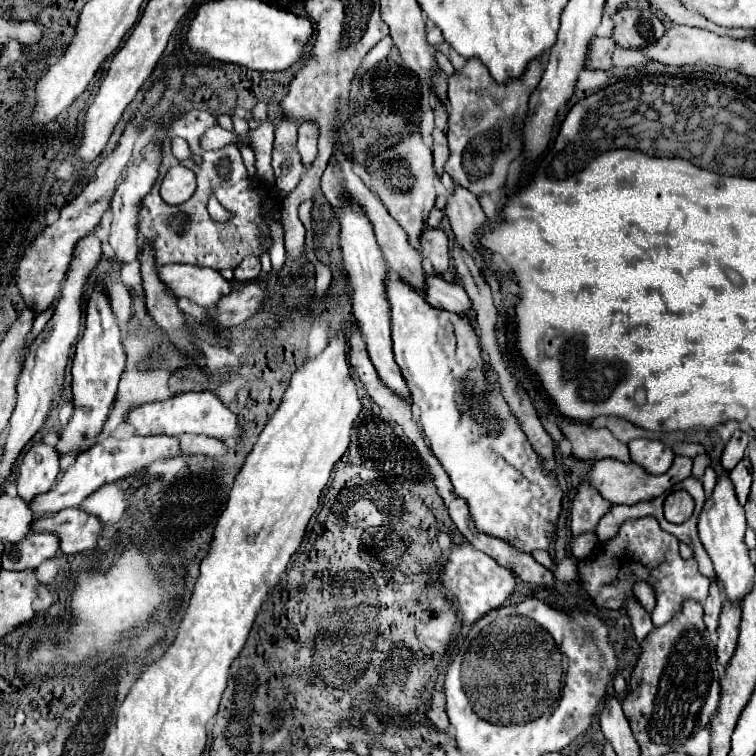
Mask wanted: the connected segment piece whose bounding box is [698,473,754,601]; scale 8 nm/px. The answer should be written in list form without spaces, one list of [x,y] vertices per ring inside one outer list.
[[[726,473],[718,475],[716,487],[712,495],[706,499],[700,519],[698,519],[698,535],[700,541],[710,555],[718,579],[724,581],[724,595],[728,599],[742,599],[752,589],[752,571],[754,565],[748,559],[748,547],[744,543],[744,531],[746,531],[746,513],[744,507],[736,499],[734,485]]]

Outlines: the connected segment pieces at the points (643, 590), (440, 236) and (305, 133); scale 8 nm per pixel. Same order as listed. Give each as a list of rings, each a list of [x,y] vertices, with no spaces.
[[[636,583],[634,585],[634,595],[636,595],[636,599],[640,601],[640,605],[648,611],[648,613],[652,613],[652,609],[656,607],[656,597],[654,597],[654,589],[648,585],[648,583]]]
[[[426,229],[420,237],[420,253],[432,263],[436,273],[444,273],[450,265],[446,233],[442,229]]]
[[[304,121],[298,127],[298,151],[304,159],[304,167],[310,167],[310,163],[314,161],[318,153],[316,143],[318,143],[318,125],[314,121]]]

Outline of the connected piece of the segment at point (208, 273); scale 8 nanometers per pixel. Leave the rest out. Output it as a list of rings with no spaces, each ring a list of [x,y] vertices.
[[[160,265],[158,277],[176,299],[188,299],[204,309],[214,309],[216,301],[230,293],[230,281],[218,271],[196,265]]]

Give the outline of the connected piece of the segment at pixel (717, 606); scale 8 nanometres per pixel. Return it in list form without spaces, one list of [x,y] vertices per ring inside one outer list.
[[[712,583],[712,587],[710,587],[710,595],[708,595],[706,603],[704,603],[704,623],[706,623],[706,627],[708,627],[708,631],[710,631],[712,637],[714,637],[716,627],[718,627],[720,609],[722,609],[722,595],[720,595],[716,583]]]

